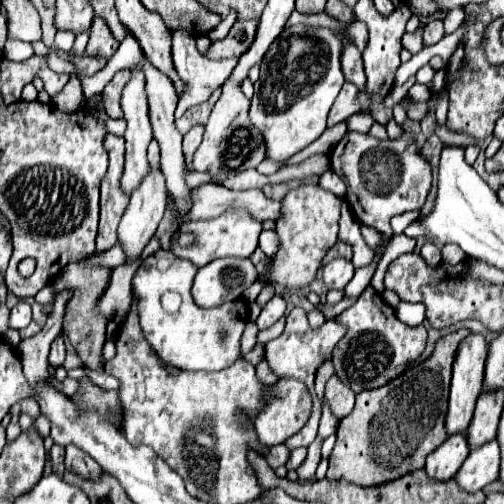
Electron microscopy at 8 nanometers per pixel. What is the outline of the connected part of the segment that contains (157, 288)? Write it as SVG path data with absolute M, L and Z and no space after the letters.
M158 250L146 258L134 274L132 290L138 298L142 332L164 364L180 370L216 372L232 366L240 358L240 338L248 322L248 302L238 298L218 308L196 306L190 294L196 270L198 268L188 260L182 260L168 250Z

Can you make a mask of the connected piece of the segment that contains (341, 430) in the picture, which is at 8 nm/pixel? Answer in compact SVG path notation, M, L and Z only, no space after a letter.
M462 328L440 338L434 354L426 362L414 366L382 388L366 390L356 396L354 410L338 424L338 440L330 454L330 466L326 474L328 480L342 478L358 486L376 486L424 468L426 456L448 438L444 420L452 362L458 344L468 334L470 332Z

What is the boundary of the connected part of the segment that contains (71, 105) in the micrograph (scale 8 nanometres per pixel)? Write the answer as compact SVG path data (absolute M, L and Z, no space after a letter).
M70 80L62 92L58 92L54 98L52 98L52 104L62 110L62 112L76 112L84 106L84 94L82 94L82 88L80 88L80 82L78 80Z

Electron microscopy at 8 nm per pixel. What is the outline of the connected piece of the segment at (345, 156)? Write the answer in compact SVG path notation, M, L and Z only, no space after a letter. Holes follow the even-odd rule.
M404 130L404 134L396 140L378 140L368 134L348 132L332 148L330 162L332 162L332 170L348 186L346 202L350 204L354 216L358 216L360 224L366 224L378 230L382 236L382 242L378 244L376 254L374 254L376 258L368 266L358 268L350 284L344 288L346 296L360 296L376 272L376 266L382 258L386 242L394 236L390 228L392 216L398 216L410 210L420 210L424 206L424 200L432 188L432 168L428 160L420 154L414 134L410 130ZM398 160L400 160L400 174L398 174Z

